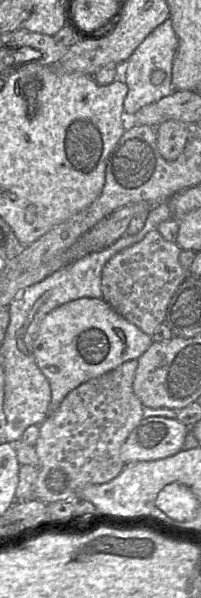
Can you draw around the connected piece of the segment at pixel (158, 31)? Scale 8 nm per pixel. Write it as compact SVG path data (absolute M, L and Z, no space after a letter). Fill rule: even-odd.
M169 17L142 41L127 62L119 64L119 69L121 70L120 78L128 87L123 102L125 117L131 118L142 107L155 103L173 93L172 67L177 49L178 38L174 32L172 20ZM153 70L162 70L165 73L165 79L159 86L153 85L151 82L151 73Z

